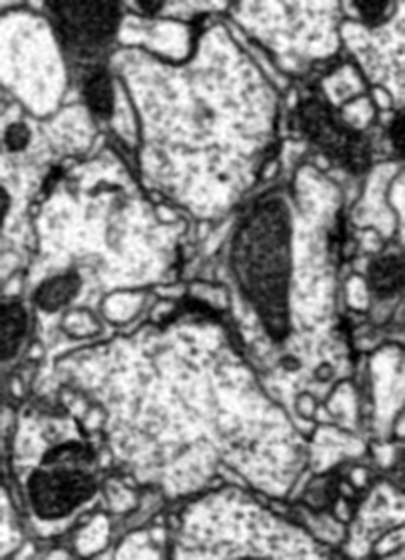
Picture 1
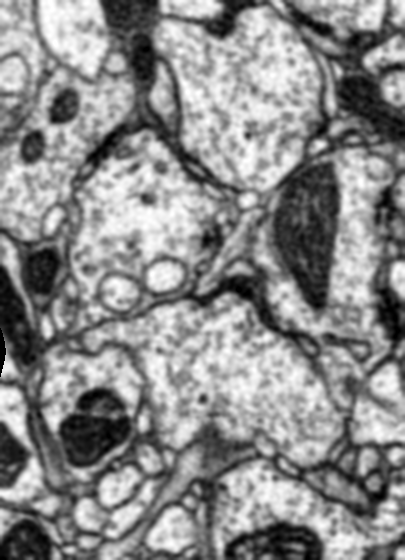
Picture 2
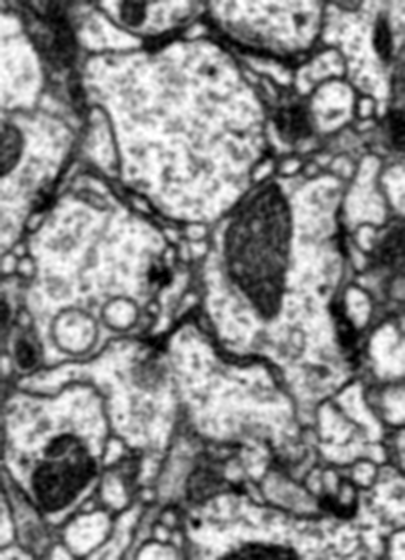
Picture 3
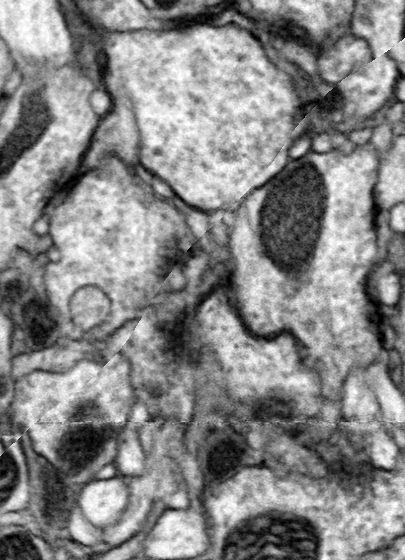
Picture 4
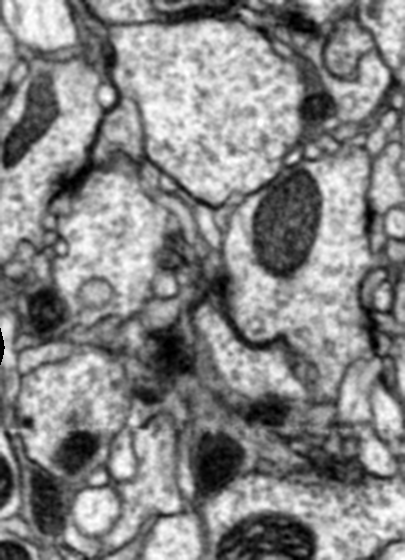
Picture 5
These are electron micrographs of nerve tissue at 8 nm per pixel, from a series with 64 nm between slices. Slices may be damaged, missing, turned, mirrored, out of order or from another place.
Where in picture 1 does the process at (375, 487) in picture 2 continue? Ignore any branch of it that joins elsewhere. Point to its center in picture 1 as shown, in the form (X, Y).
(341, 510)

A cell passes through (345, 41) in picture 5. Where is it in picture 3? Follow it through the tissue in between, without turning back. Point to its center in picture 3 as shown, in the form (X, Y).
(328, 64)

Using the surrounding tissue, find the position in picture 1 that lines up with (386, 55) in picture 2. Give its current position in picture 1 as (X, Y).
(339, 76)

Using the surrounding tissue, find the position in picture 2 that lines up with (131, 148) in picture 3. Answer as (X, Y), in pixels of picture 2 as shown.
(189, 111)

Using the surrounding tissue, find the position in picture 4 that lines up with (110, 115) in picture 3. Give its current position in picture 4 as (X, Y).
(136, 97)

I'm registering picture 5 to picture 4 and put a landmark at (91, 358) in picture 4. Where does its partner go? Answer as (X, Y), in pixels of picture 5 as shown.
(98, 351)

